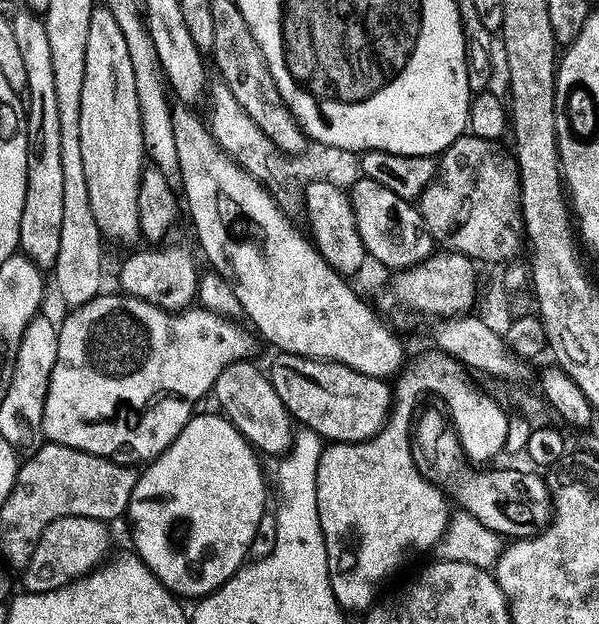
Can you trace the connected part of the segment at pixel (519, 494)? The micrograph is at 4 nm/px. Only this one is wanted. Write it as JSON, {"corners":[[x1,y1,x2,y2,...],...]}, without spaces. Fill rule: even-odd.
{"corners":[[442,409,439,410,427,410,423,415,420,413,413,422,411,451,419,471,430,482,448,482,451,485,450,497,455,497,466,513,481,520,481,524,485,524,504,539,526,540,545,530,552,518,550,485,546,481,543,483,537,475,530,474,527,470,471,468,466,474,463,471,465,455,459,443,459,436,454,429,449,428,448,415]]}

